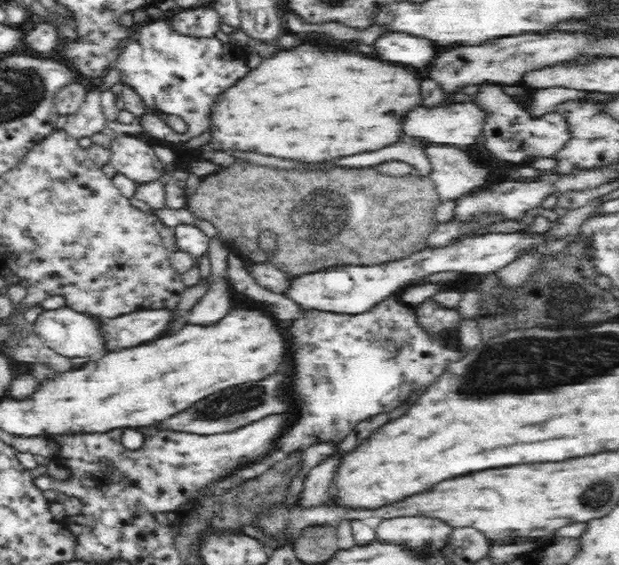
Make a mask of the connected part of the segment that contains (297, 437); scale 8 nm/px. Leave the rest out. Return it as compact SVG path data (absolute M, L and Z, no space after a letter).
M234 252L228 256L232 288L258 302L266 302L270 310L278 314L278 320L292 320L288 328L294 342L296 364L292 384L300 414L296 414L292 426L282 434L286 438L282 438L282 442L278 438L276 445L282 446L286 452L306 448L316 440L342 440L360 420L372 418L380 412L390 412L398 408L414 388L424 388L436 382L436 378L446 372L446 366L465 354L460 349L459 340L454 338L455 332L450 338L428 337L420 332L414 312L396 298L382 302L382 306L360 316L326 312L304 316L294 300L261 286L240 258Z

